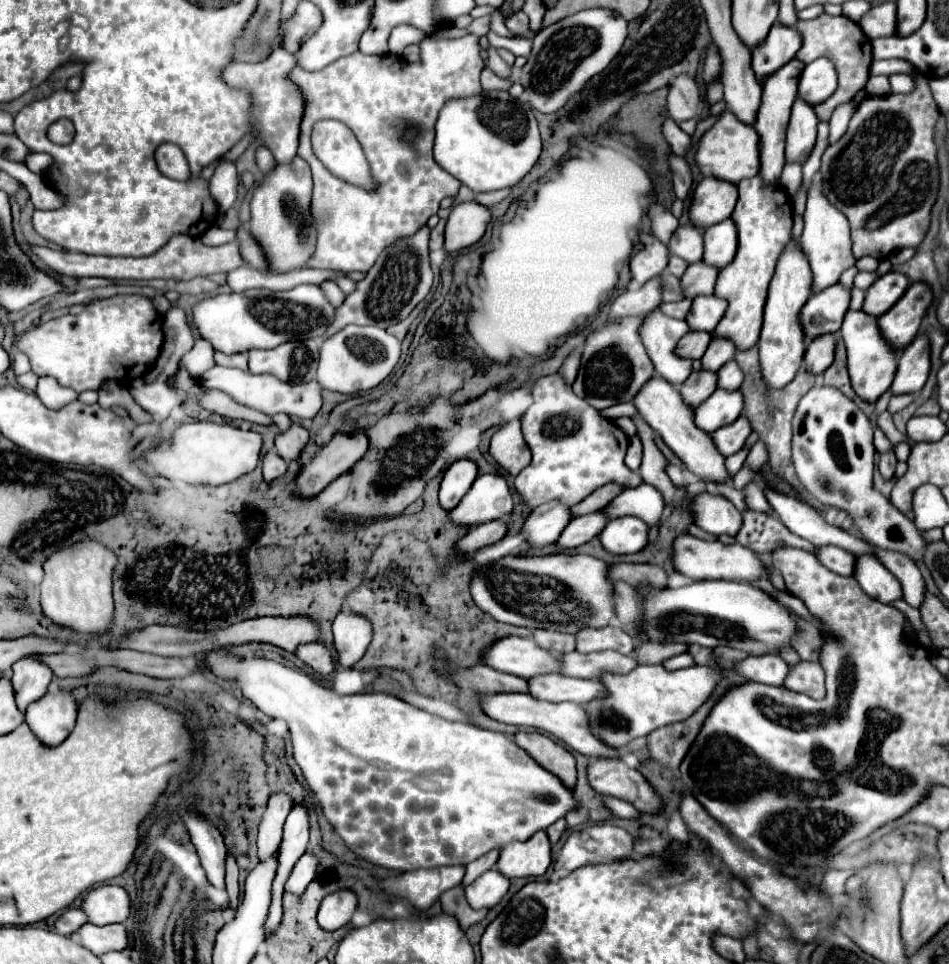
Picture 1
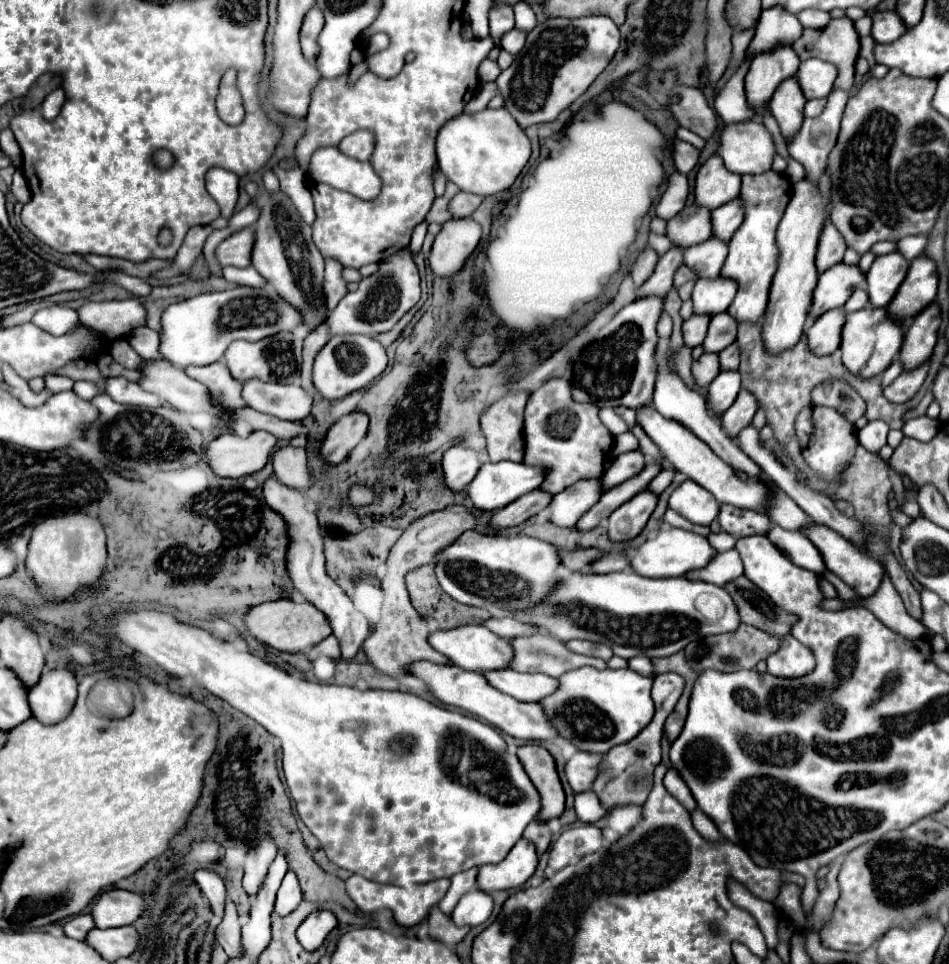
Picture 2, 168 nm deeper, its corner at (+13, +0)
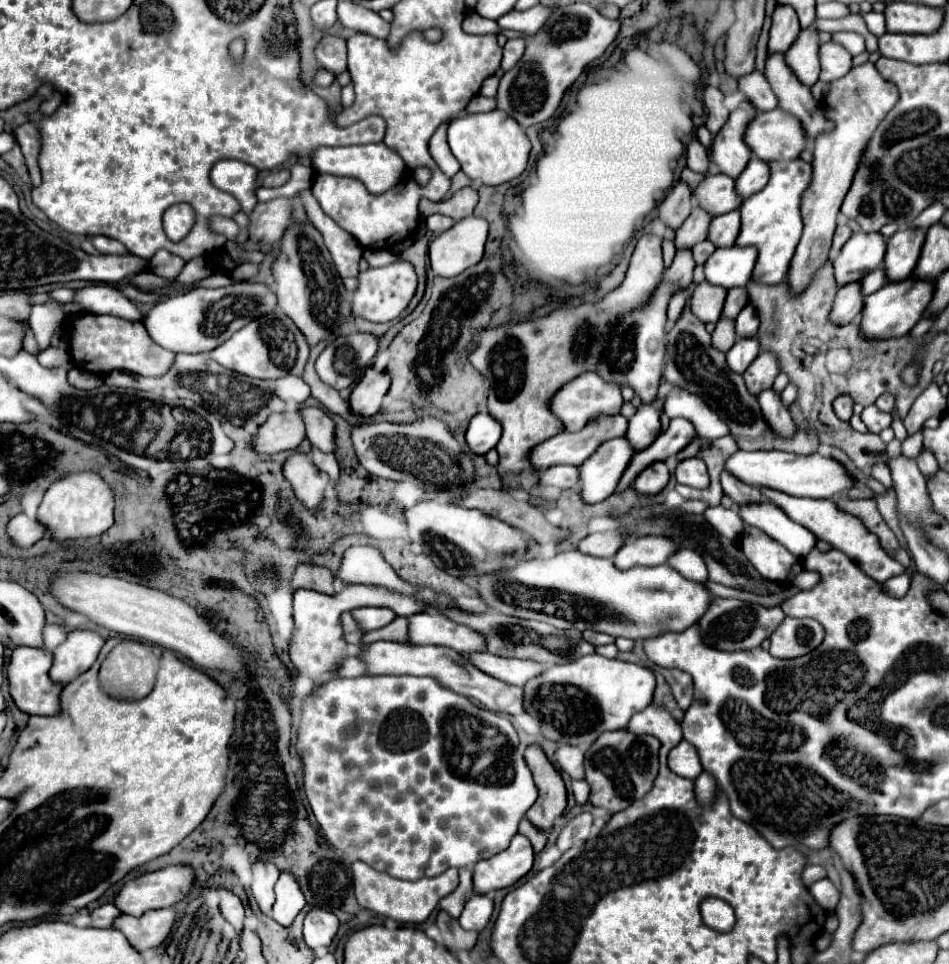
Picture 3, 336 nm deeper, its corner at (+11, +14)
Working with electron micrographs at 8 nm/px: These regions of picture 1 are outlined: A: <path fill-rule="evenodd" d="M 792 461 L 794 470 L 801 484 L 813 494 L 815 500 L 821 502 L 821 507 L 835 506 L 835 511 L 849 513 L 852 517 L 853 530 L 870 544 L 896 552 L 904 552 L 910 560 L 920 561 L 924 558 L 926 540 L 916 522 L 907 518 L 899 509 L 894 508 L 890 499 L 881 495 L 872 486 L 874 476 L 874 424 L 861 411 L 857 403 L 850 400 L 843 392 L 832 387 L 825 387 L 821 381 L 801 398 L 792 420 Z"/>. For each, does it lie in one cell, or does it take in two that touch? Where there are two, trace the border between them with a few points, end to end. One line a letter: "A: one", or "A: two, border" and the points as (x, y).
A: one

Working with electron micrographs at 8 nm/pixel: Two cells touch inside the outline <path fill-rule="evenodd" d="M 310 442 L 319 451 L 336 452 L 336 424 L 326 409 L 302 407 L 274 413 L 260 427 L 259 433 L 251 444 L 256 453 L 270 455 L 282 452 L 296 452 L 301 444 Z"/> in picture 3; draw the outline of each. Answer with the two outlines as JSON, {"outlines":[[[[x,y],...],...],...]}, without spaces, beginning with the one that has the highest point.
{"outlines":[[[[318,407],[300,408],[306,426],[307,442],[319,451],[336,452],[336,424],[326,409]]],[[[300,408],[274,413],[260,427],[251,444],[256,453],[270,455],[282,452],[296,452],[307,442],[306,426]]]]}

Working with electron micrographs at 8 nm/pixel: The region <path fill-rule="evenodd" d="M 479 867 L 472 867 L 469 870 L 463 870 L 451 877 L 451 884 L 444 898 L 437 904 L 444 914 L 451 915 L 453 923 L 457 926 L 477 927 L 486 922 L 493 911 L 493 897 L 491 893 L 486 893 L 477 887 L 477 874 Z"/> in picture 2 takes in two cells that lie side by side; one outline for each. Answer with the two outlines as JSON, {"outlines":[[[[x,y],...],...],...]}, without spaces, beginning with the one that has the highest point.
{"outlines":[[[[472,867],[451,877],[451,884],[449,884],[446,895],[437,904],[444,914],[451,915],[456,904],[461,900],[462,895],[469,892],[470,889],[477,887],[478,870],[479,867]]],[[[474,887],[462,895],[461,900],[451,912],[451,918],[457,926],[477,927],[486,922],[492,911],[492,894]]]]}

